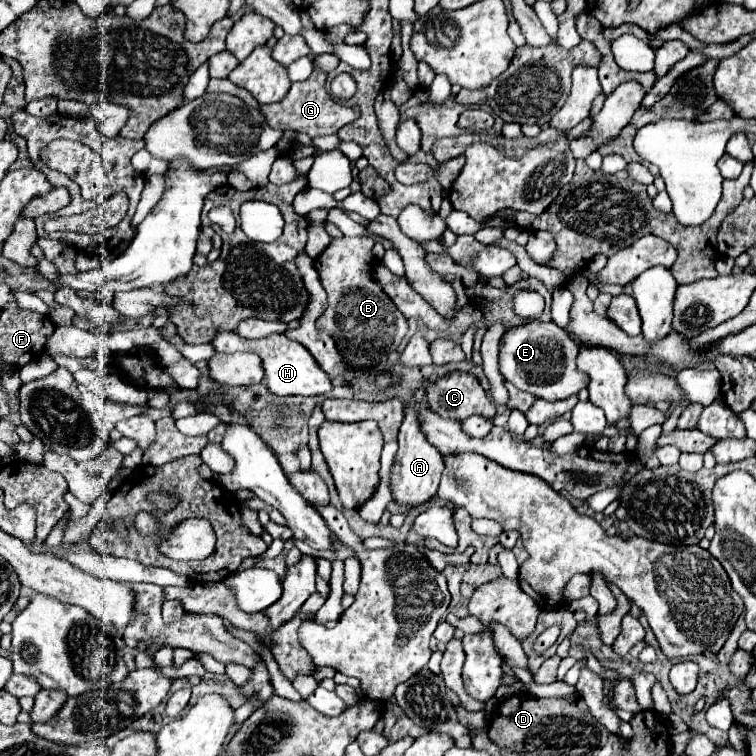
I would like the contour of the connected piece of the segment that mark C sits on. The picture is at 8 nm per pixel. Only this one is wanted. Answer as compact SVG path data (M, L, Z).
M451 372L433 384L425 384L429 408L449 420L465 420L481 414L487 420L495 416L495 402L481 388L479 380L467 372Z

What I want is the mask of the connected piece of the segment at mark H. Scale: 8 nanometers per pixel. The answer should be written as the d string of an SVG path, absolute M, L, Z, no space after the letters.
M221 332L215 336L213 346L217 352L227 352L227 354L255 352L257 356L261 356L263 368L265 368L265 382L269 390L273 390L273 394L277 396L293 396L293 394L315 396L315 394L327 394L333 388L331 378L321 370L321 366L311 356L311 352L303 344L289 340L285 334L271 334L261 340L247 340L247 338L241 338L237 332Z

